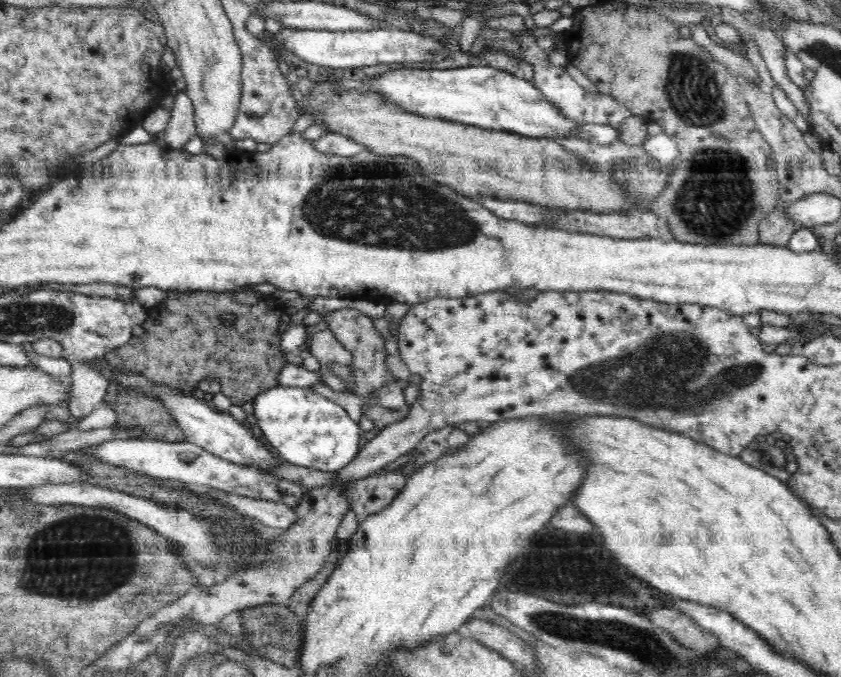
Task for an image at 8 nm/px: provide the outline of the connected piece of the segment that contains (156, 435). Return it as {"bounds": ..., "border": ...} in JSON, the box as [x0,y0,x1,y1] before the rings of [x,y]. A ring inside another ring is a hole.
{"bounds":[102,378,185,442],"border":[[[112,378],[111,384],[108,385],[107,394],[102,402],[110,403],[117,412],[117,419],[115,426],[125,428],[126,430],[143,430],[143,438],[150,440],[162,440],[166,442],[182,442],[185,440],[184,433],[177,421],[173,419],[172,413],[169,412],[165,405],[162,405],[157,396],[147,394],[143,390],[134,390],[133,388],[126,388],[122,382]]]}

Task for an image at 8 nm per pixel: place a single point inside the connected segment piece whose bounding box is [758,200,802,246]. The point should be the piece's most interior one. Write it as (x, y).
(776, 229)

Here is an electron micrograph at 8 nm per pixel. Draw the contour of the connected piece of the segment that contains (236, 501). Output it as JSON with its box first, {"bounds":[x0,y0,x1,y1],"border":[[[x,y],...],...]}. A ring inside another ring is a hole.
{"bounds":[176,483,295,530],"border":[[[177,483],[176,487],[177,485],[182,485],[182,487],[184,487],[184,489],[188,489],[188,491],[196,491],[196,493],[208,493],[208,495],[210,495],[210,497],[214,497],[216,501],[220,501],[220,503],[225,503],[226,505],[232,506],[234,509],[240,510],[242,513],[245,513],[247,517],[253,517],[253,520],[262,521],[264,526],[267,528],[272,528],[272,530],[284,530],[295,523],[295,514],[293,513],[294,509],[292,507],[288,507],[288,505],[286,505],[284,502],[252,499],[218,489],[212,490],[212,487],[210,486]]]}

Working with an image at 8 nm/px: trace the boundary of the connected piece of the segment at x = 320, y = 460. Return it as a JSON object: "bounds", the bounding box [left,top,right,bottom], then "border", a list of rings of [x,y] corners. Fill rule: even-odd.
{"bounds":[253,385,364,473],"border":[[[279,385],[257,395],[253,404],[253,420],[288,464],[334,473],[359,454],[358,442],[364,425],[354,422],[342,406],[316,394],[310,387]]]}

